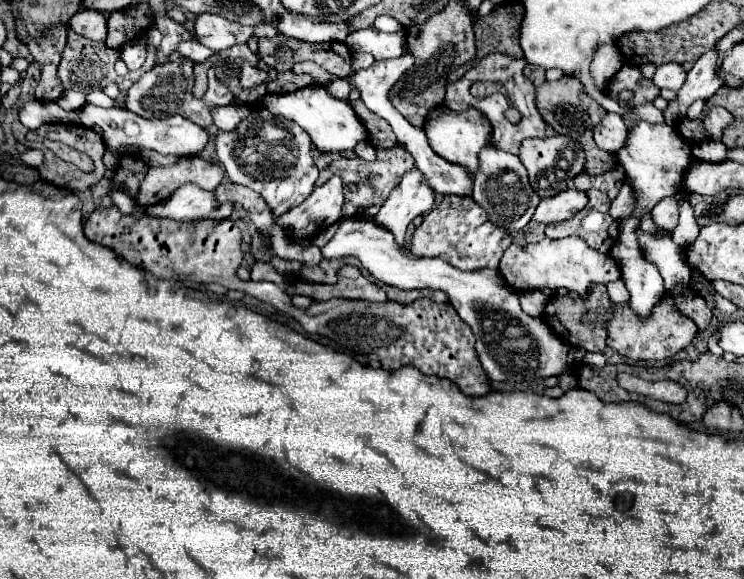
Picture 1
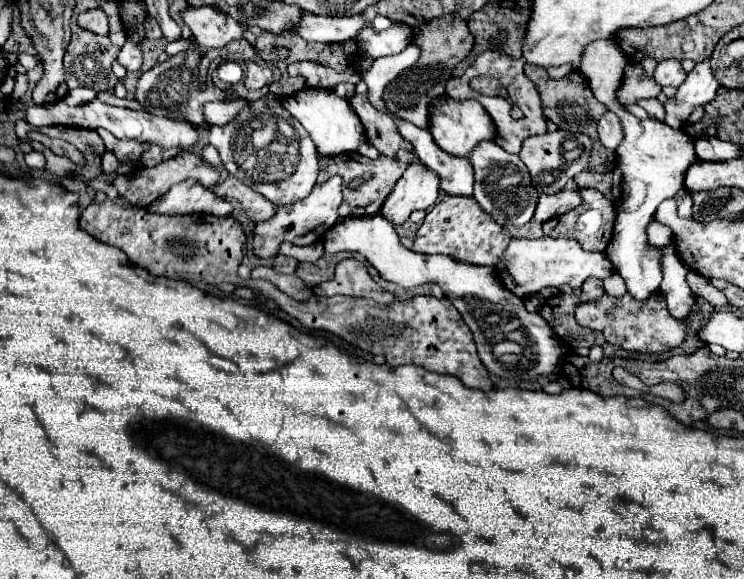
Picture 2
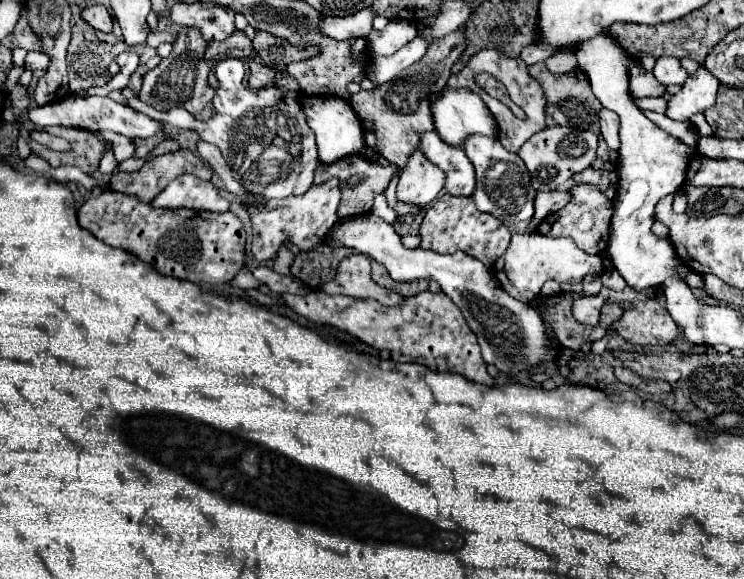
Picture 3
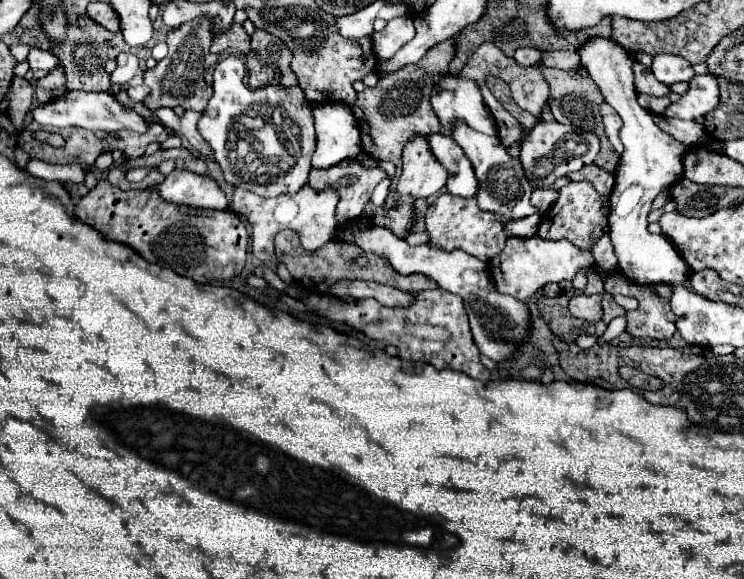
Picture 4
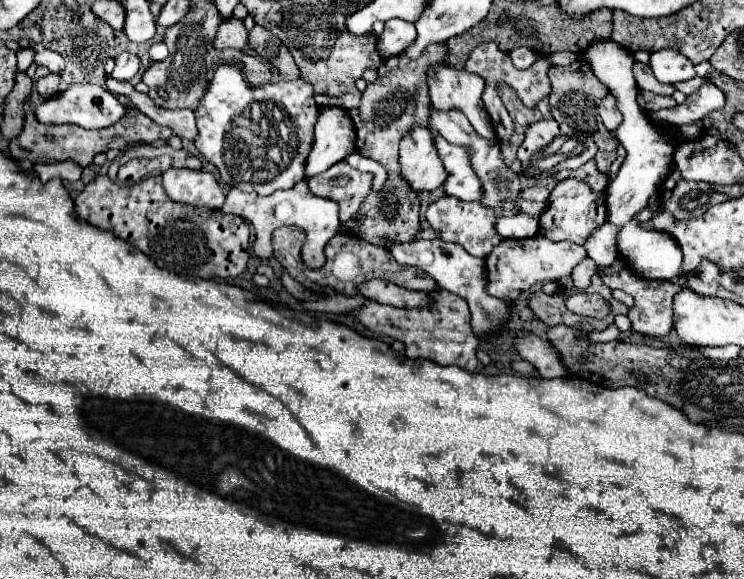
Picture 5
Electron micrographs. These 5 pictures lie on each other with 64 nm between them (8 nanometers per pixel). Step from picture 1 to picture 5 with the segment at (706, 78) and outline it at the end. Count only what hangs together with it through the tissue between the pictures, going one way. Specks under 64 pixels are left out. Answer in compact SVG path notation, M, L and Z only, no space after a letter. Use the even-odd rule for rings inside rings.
M704 82L698 92L686 96L686 100L674 108L650 112L650 118L658 126L680 126L690 122L700 122L706 114L724 106L724 94L712 82Z

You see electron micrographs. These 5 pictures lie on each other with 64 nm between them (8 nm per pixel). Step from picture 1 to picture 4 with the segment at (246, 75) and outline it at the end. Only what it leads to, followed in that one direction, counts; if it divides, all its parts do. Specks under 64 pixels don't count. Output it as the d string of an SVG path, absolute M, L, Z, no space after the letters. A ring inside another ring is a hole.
M248 56L248 82L252 88L262 88L268 86L274 80L274 70L266 64L262 64L260 60Z

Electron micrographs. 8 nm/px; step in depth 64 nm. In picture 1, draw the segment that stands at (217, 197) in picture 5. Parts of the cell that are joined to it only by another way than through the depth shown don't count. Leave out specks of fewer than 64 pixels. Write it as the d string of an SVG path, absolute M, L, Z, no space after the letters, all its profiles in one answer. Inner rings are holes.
M196 184L180 186L168 200L146 210L152 218L170 218L178 222L190 220L226 220L232 214L232 204L218 204L214 192L204 192Z

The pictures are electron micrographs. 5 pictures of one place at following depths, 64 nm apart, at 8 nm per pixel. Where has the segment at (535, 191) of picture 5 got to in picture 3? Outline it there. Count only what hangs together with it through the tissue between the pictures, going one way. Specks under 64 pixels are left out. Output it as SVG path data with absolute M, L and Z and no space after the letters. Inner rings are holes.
M538 192L536 196L536 210L538 210L538 220L542 222L548 214L558 212L560 208L564 208L570 202L572 196L568 196L568 192Z

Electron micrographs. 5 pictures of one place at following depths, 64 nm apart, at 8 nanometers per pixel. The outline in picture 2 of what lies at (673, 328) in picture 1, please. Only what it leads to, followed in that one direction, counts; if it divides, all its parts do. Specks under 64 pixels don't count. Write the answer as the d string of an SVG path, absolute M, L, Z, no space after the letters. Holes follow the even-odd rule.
M606 294L596 304L580 304L580 308L576 308L576 320L580 326L604 332L608 344L638 354L662 354L680 346L686 340L686 320L676 320L668 314L666 300L662 294L652 296L648 304L636 304L636 300L632 300L630 294L622 298L610 298Z

